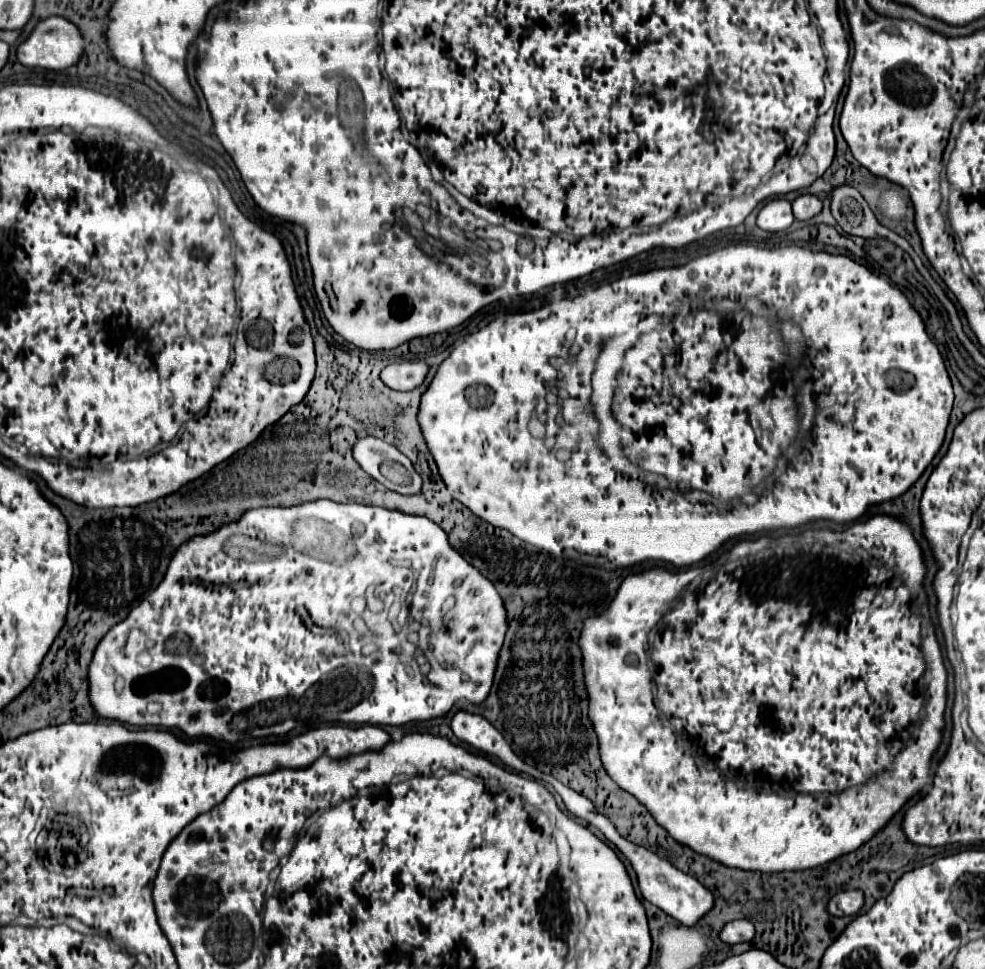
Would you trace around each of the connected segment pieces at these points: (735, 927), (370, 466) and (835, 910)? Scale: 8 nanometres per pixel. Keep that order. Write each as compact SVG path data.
M737 920L737 922L729 922L725 924L725 928L721 928L719 938L727 944L737 944L737 942L751 942L751 938L755 936L755 928L753 924L749 924L747 920Z
M361 436L351 452L357 464L385 488L401 494L415 494L421 490L421 476L415 472L411 460L393 444L375 436Z
M845 890L845 892L835 894L827 902L827 912L831 916L851 916L851 914L857 914L861 906L863 906L863 892Z

